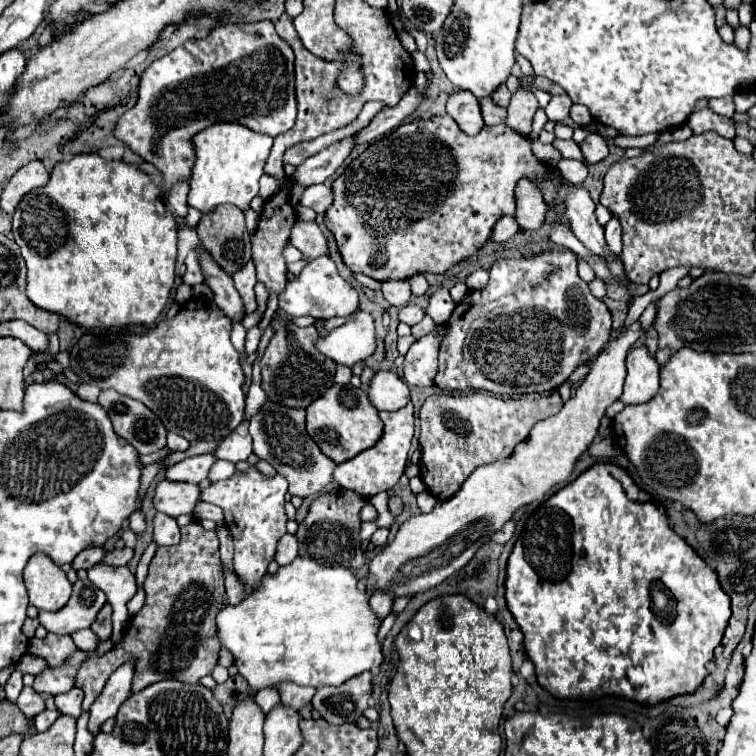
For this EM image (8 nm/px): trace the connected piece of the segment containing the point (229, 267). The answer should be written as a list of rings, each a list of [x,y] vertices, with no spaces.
[[[218,206],[214,214],[202,216],[196,230],[200,244],[226,274],[250,262],[250,234],[244,226],[244,212],[236,206]]]

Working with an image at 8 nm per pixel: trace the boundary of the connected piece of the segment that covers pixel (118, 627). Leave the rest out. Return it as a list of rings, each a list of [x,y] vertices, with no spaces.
[[[98,562],[92,568],[88,568],[88,580],[106,594],[108,602],[114,608],[112,640],[118,642],[122,638],[122,630],[128,620],[126,604],[136,594],[136,578],[126,566],[116,568],[116,566],[106,566],[104,562]]]

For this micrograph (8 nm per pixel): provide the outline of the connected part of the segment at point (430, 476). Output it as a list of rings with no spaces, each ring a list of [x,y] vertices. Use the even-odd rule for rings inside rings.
[[[490,392],[430,396],[420,410],[420,476],[428,492],[438,500],[452,498],[478,466],[510,456],[514,446],[528,438],[530,428],[556,414],[562,404],[560,394],[540,398],[500,398]]]

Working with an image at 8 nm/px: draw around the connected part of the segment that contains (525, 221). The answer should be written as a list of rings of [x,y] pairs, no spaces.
[[[520,180],[516,186],[516,222],[524,230],[540,230],[546,220],[548,206],[530,180]]]

